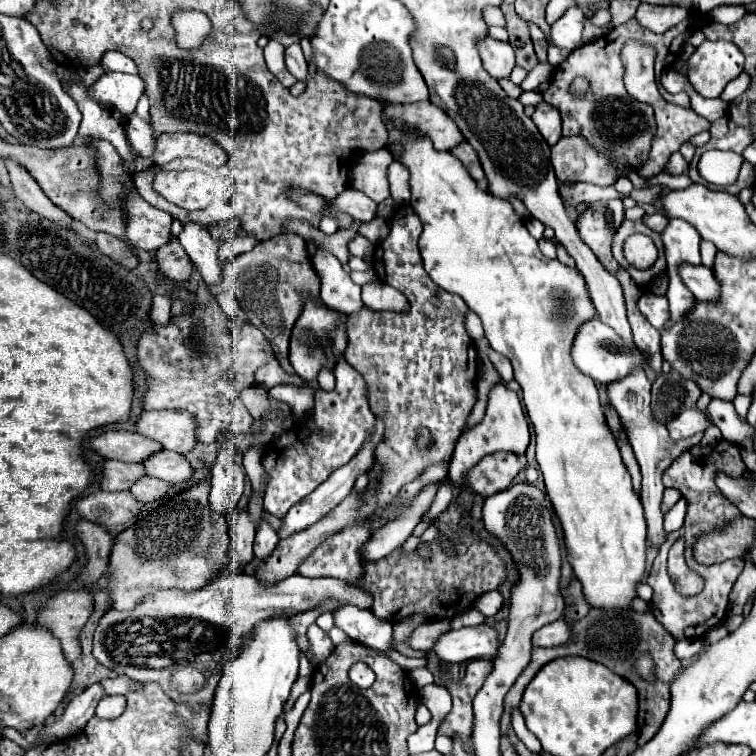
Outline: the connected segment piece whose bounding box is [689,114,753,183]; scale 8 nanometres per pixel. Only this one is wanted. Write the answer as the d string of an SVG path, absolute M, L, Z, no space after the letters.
M727 117L715 121L711 124L710 140L702 147L698 147L695 151L694 157L689 165L689 171L692 173L692 179L695 182L702 183L703 179L697 171L699 157L711 149L725 149L725 151L735 151L735 153L742 154L745 147L749 143L753 143L753 137L749 133L749 129L737 127L735 123Z

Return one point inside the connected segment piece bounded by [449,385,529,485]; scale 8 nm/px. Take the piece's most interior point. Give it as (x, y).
(504, 428)

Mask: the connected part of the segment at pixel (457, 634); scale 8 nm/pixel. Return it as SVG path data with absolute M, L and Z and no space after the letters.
M475 625L439 635L433 653L445 663L463 663L469 659L481 659L485 655L495 657L497 649L497 631L489 625Z

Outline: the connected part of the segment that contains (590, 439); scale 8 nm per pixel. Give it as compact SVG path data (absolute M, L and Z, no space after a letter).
M411 139L409 143L401 145L403 147L403 155L401 155L401 163L411 171L411 205L415 209L415 213L421 217L423 221L423 233L419 237L419 249L421 249L421 257L423 257L423 263L425 263L425 271L429 273L429 277L445 291L449 293L455 293L455 295L461 295L461 299L467 303L467 307L471 311L475 311L483 323L483 329L485 329L485 337L489 339L491 347L495 351L499 351L501 355L505 355L513 369L515 369L515 381L521 385L521 391L523 391L523 403L525 403L525 409L527 409L527 415L533 423L533 429L535 429L535 435L537 435L537 463L539 463L539 469L545 477L545 493L553 505L553 511L561 523L561 529L563 529L563 537L565 537L565 547L567 547L567 559L577 575L577 579L581 581L583 585L583 595L589 603L589 607L593 609L631 609L631 603L637 599L637 587L639 583L643 581L645 577L645 551L647 551L647 537L645 537L645 517L643 517L643 507L641 507L641 499L639 495L633 491L633 485L631 485L631 475L625 467L625 463L621 461L621 455L619 455L619 449L617 449L617 443L615 443L615 437L605 421L605 413L599 405L599 397L597 397L597 387L593 383L593 379L589 379L587 375L583 375L581 371L577 371L577 367L573 365L571 361L571 343L573 343L573 337L579 329L581 323L589 321L593 315L595 315L595 309L593 309L593 303L591 299L587 297L587 287L585 287L585 279L583 275L577 271L577 269L571 269L571 267L565 267L563 263L559 261L551 261L547 259L541 251L539 251L539 245L537 245L537 239L531 237L531 233L527 231L525 223L515 215L511 203L507 203L505 199L497 199L493 197L491 193L487 191L481 191L477 187L477 183L467 175L465 167L459 163L457 157L449 155L449 151L435 151L433 145L429 143L429 139Z

